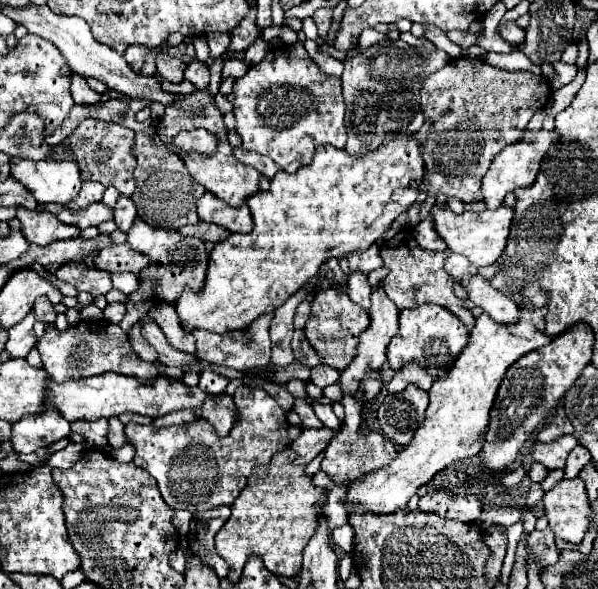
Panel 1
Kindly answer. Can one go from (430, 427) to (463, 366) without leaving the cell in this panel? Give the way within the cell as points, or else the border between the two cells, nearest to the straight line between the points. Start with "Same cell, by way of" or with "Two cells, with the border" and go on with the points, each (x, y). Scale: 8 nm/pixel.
Same cell, by way of (437, 418)

